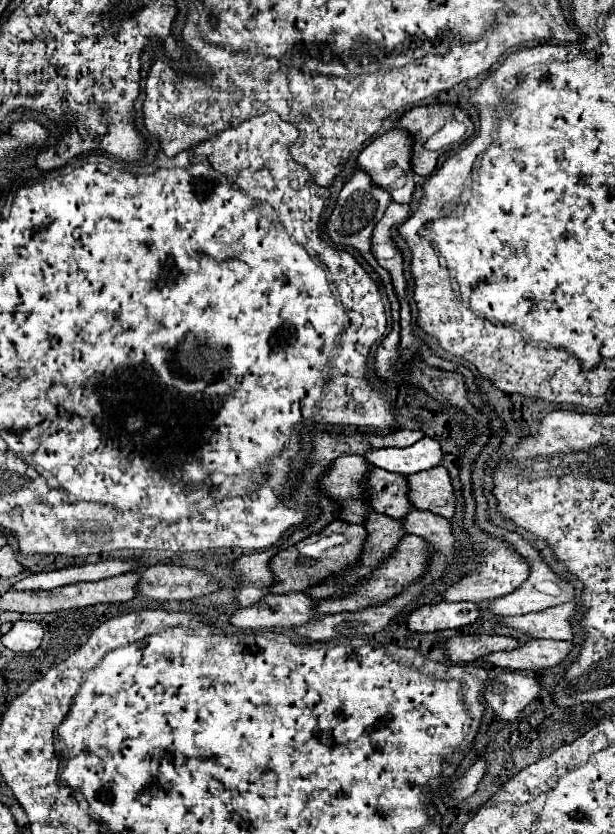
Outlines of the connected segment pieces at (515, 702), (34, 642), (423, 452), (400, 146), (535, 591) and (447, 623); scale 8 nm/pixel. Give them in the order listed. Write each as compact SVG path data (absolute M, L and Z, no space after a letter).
M501 673L487 683L485 701L493 707L495 715L505 721L519 717L519 713L539 699L541 683L535 677L521 673Z
M17 621L11 631L1 637L1 643L15 653L31 653L43 641L43 625L39 621Z
M423 437L411 447L403 447L403 449L387 447L387 449L369 451L365 459L379 469L401 473L401 475L413 475L419 471L427 471L435 465L441 465L443 449L439 441L431 437Z
M397 127L385 135L377 137L371 145L367 145L361 151L357 163L359 163L359 169L365 169L371 175L375 185L379 185L391 193L393 201L411 203L413 191L415 191L415 181L413 181L415 173L411 171L411 135L403 135L403 131L399 131L399 127Z
M511 531L511 533L507 533L507 535L497 535L497 537L499 537L499 539L505 539L509 545L513 545L513 547L531 563L531 575L529 575L529 579L527 579L517 591L513 591L511 595L505 595L505 597L495 599L495 601L491 603L491 607L489 607L493 613L497 613L497 615L525 615L525 613L545 611L547 607L555 607L555 605L569 603L569 601L575 599L575 591L577 591L575 585L569 583L567 579L559 577L559 575L547 565L547 561L543 559L541 551L539 551L533 543L529 543L525 537L521 537L521 535L515 533L515 531Z
M437 603L413 611L407 619L407 627L413 631L439 631L439 629L461 629L477 623L481 609L477 603Z

